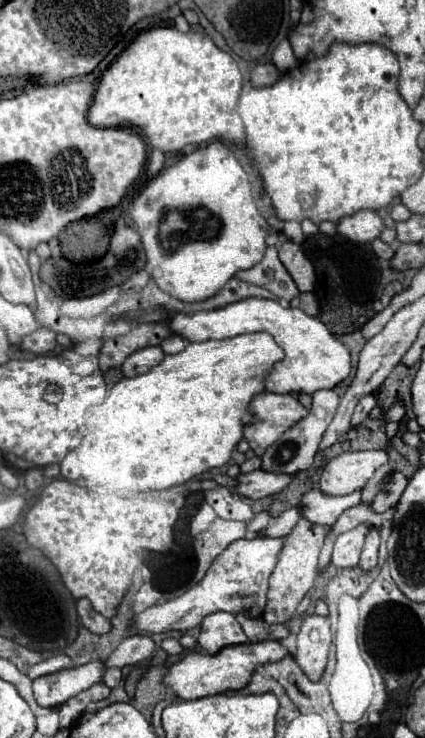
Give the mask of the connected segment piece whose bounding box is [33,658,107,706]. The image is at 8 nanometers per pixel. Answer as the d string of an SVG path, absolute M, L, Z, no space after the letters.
M93 660L85 666L67 668L35 678L33 680L33 694L39 706L61 706L81 690L91 688L93 684L101 682L107 666L103 660Z

